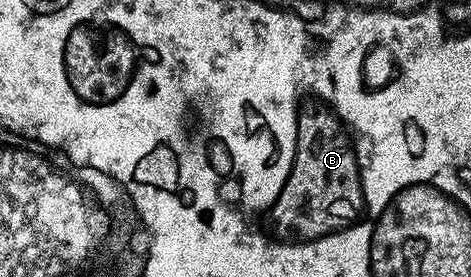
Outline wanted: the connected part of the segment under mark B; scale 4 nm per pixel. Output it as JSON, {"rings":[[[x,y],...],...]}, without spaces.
{"rings":[[[312,86],[301,87],[293,102],[293,156],[289,159],[285,179],[281,179],[281,187],[277,187],[277,195],[254,209],[240,182],[231,175],[226,173],[219,181],[217,195],[221,203],[231,208],[248,227],[255,223],[257,239],[265,239],[265,243],[273,243],[273,247],[310,247],[324,239],[345,235],[345,231],[357,231],[361,223],[369,223],[369,194],[365,192],[365,167],[361,167],[361,139],[357,139],[357,127],[341,115],[333,99],[321,95],[321,91],[313,91]]]}

